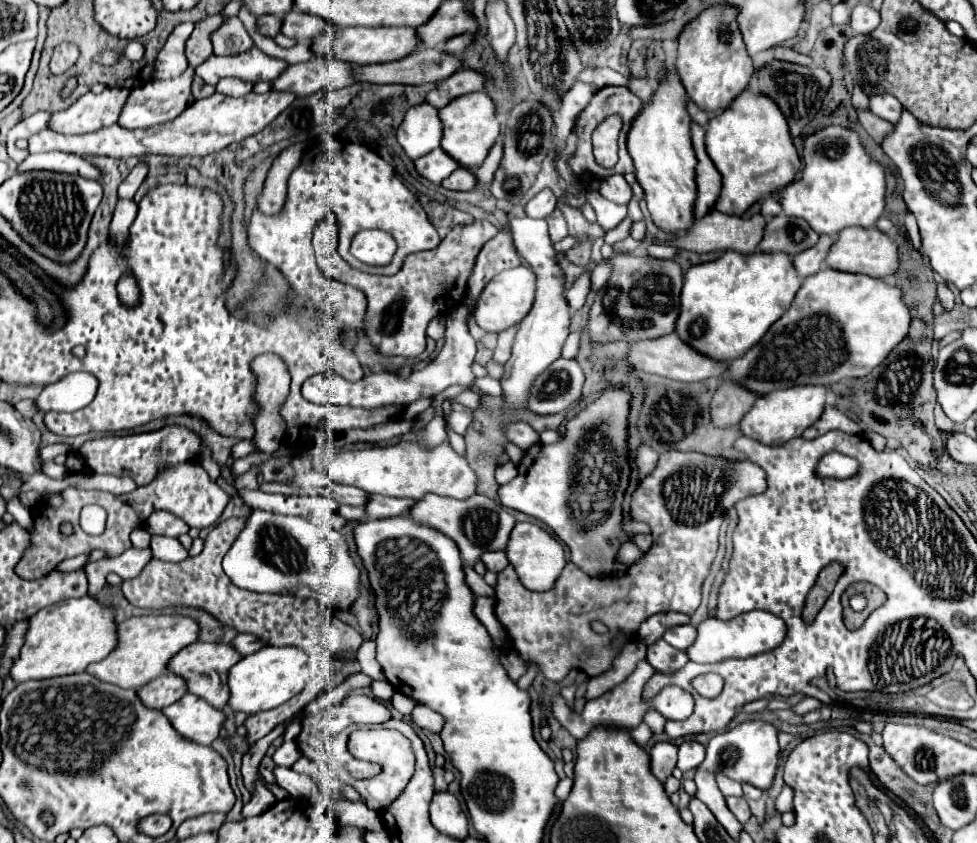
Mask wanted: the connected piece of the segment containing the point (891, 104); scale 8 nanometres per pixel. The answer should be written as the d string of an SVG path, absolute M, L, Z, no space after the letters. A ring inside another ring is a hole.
M882 92L882 94L870 96L870 110L872 110L876 116L880 116L880 118L892 122L892 124L896 122L896 116L900 116L900 106L902 106L902 104L900 104L892 94Z

